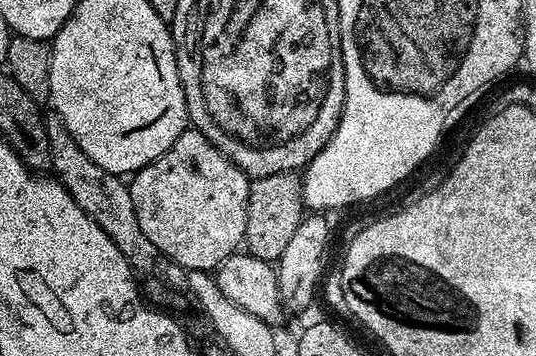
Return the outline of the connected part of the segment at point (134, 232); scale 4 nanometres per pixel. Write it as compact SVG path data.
M49 114L44 119L49 139L49 162L52 175L69 191L74 202L99 225L103 234L107 234L107 238L115 242L115 246L119 248L119 254L127 258L134 273L155 271L160 264L163 264L163 260L157 248L151 246L151 242L147 242L147 234L139 230L139 218L135 218L135 206L131 206L128 183L122 177L103 170L103 166L95 166L95 162L91 162L91 158L83 154L75 138L71 138L65 123L57 115Z

